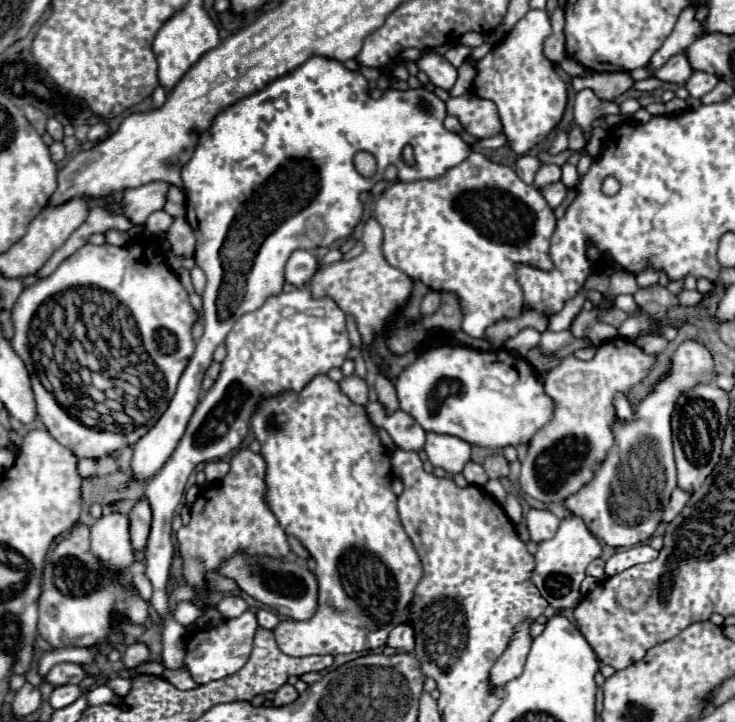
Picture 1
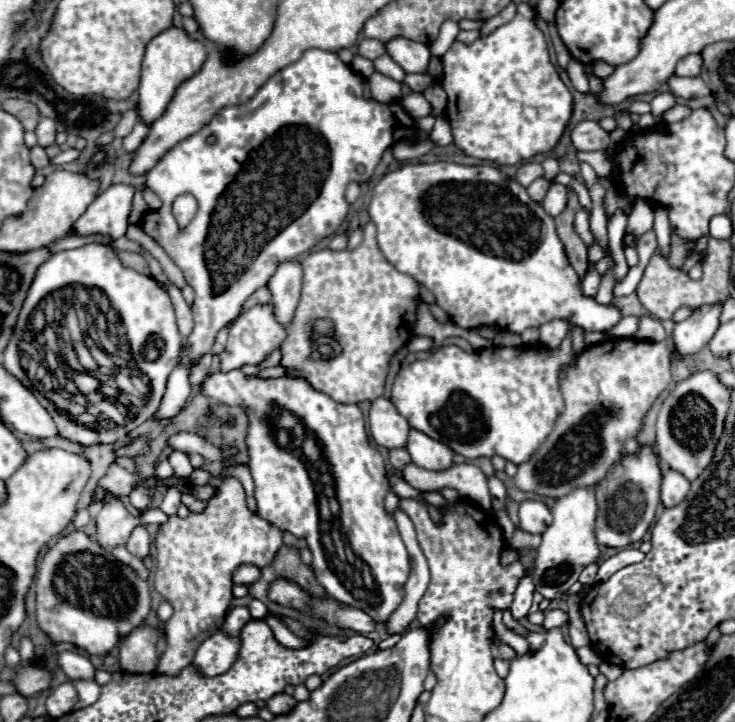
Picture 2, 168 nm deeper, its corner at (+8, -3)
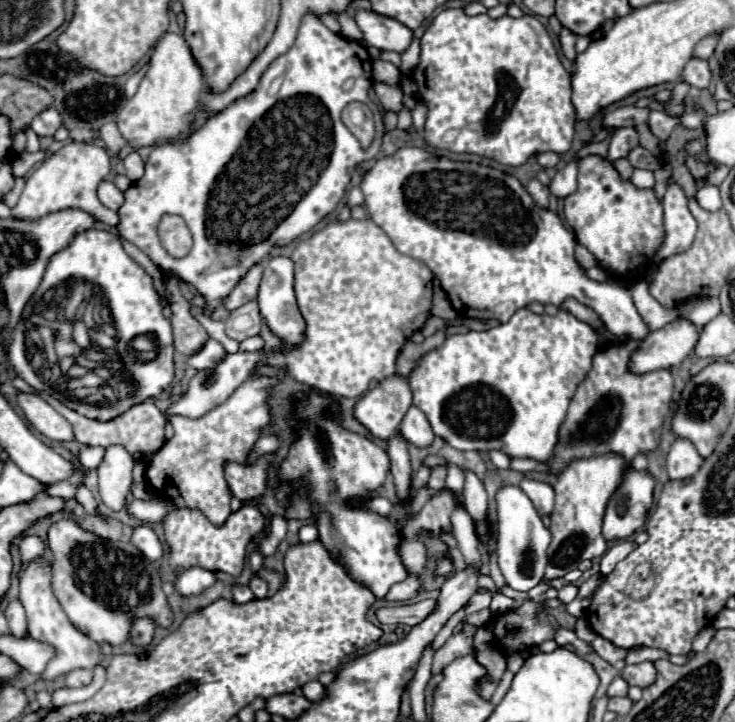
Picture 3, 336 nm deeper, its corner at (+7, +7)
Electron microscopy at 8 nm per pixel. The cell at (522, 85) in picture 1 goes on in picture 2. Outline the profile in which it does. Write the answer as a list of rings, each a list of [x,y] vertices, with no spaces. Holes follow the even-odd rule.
[[[519,4],[517,16],[509,24],[499,26],[487,36],[479,36],[471,44],[455,40],[441,56],[441,64],[441,86],[447,92],[445,116],[451,124],[453,144],[465,156],[515,166],[531,160],[535,154],[551,152],[559,144],[573,114],[573,96],[549,60],[545,36],[535,26],[535,12],[529,4]]]

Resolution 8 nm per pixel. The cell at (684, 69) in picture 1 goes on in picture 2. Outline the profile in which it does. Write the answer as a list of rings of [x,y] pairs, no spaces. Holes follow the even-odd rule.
[[[691,54],[691,56],[683,58],[683,60],[677,64],[675,74],[677,74],[677,76],[699,76],[699,74],[701,74],[701,68],[703,68],[703,58],[701,58],[701,54]]]

